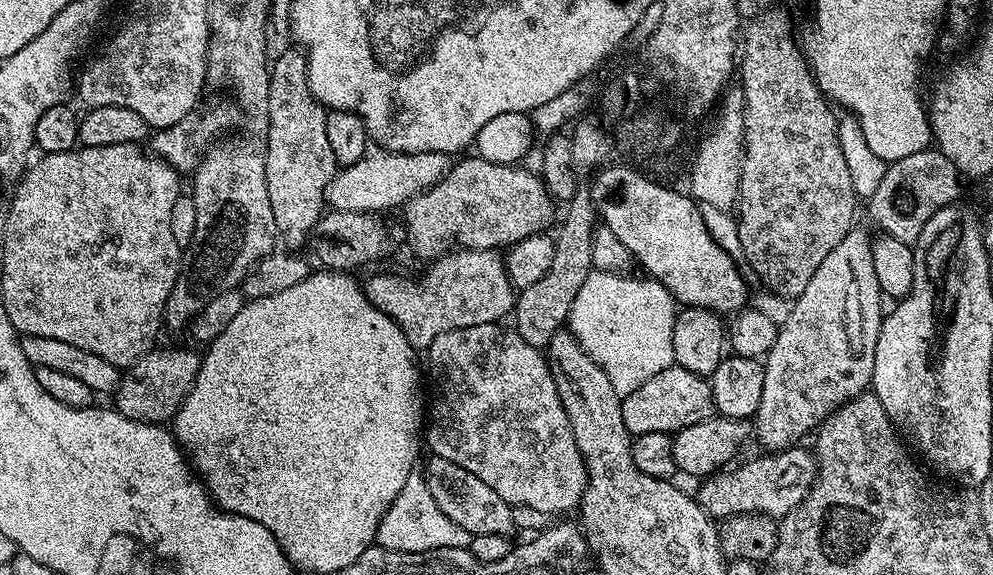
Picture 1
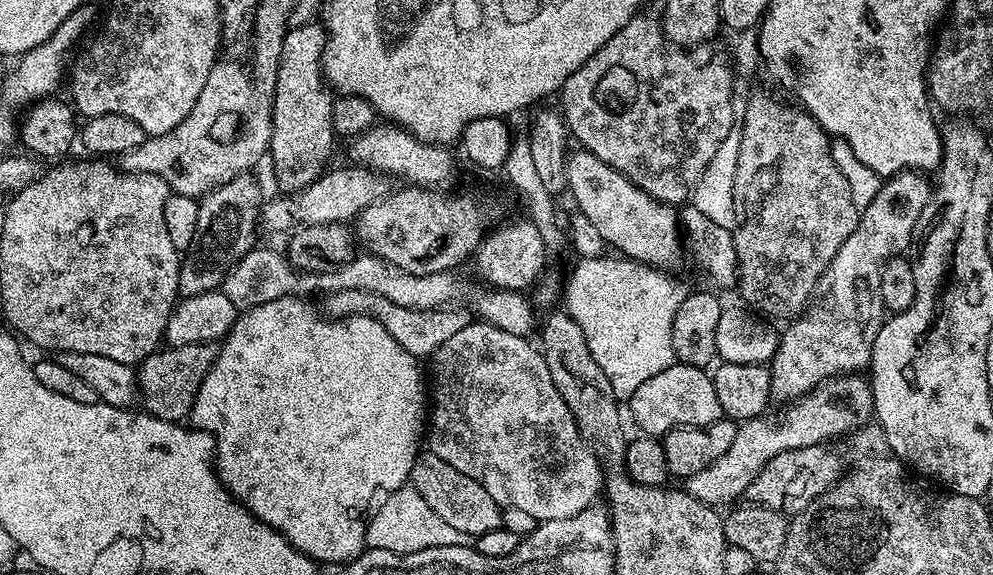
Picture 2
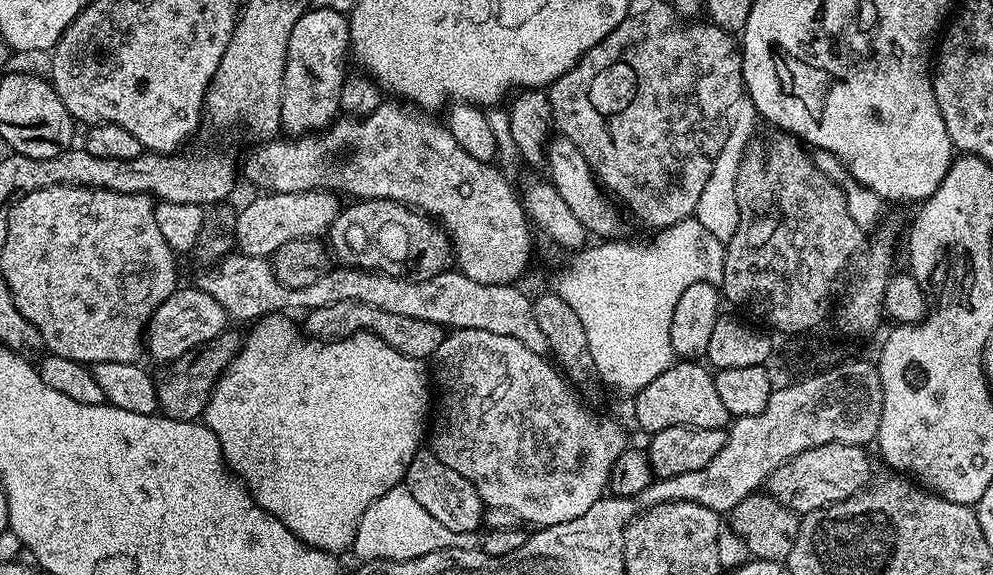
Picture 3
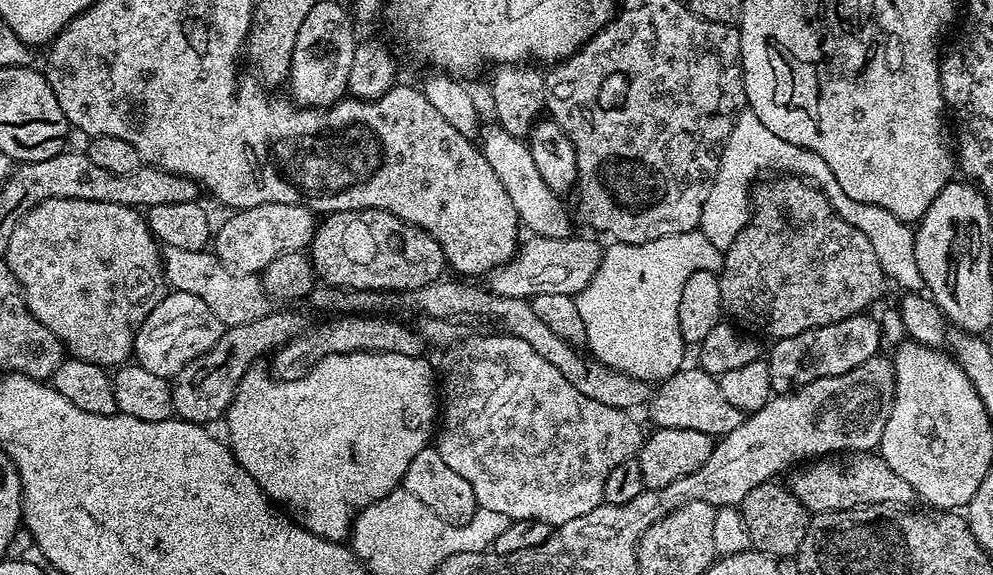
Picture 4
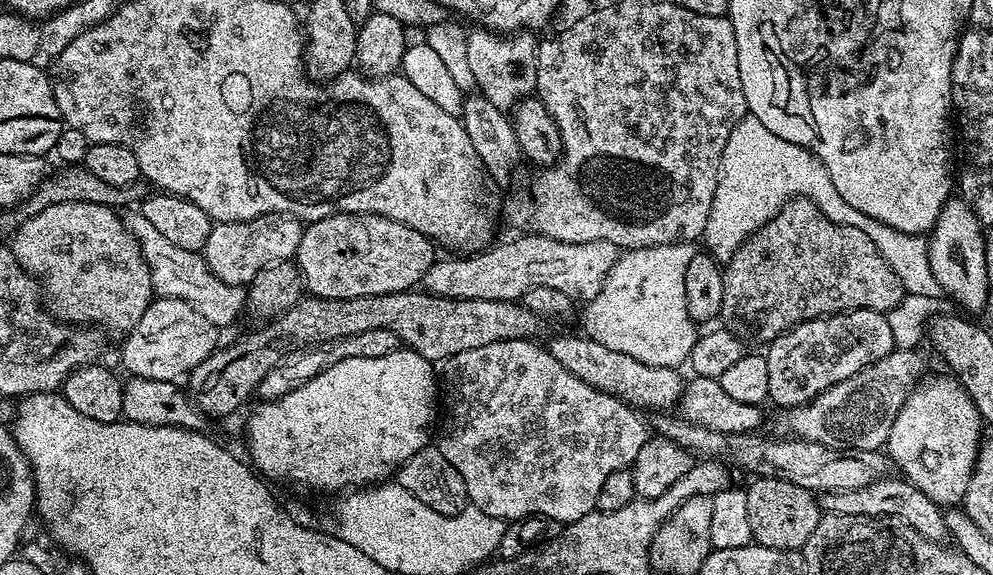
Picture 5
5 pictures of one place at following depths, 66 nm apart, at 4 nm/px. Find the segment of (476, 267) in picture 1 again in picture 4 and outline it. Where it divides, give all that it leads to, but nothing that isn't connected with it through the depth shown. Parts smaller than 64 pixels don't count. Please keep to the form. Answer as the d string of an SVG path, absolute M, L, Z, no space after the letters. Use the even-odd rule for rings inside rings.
M336 314L324 318L321 324L309 327L295 336L288 344L275 349L271 357L272 369L282 380L297 380L305 376L312 365L322 358L347 352L385 352L386 354L402 354L403 356L425 355L426 341L415 327L407 328L396 320L391 320L388 314Z

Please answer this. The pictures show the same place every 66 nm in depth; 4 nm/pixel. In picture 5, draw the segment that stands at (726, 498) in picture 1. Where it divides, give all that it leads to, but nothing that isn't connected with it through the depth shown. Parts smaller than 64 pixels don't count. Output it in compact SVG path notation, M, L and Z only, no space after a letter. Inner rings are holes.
M885 475L883 480L875 480L858 490L845 492L825 492L819 497L820 507L825 513L846 514L847 516L891 516L910 525L927 540L944 542L949 539L948 527L944 521L945 509L935 504L922 490L918 490L909 480Z

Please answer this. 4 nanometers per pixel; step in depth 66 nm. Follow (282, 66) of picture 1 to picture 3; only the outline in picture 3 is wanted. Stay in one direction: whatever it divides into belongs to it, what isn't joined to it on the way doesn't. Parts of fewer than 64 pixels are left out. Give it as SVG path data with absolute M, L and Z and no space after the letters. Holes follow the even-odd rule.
M311 7L294 22L286 54L286 74L280 123L289 137L321 131L341 115L340 99L346 79L344 67L350 64L352 25L338 10Z

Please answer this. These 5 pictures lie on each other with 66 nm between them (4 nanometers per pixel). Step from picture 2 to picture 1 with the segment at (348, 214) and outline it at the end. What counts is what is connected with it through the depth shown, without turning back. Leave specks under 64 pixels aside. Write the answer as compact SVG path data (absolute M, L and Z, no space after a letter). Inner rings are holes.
M377 151L377 156L366 154L358 162L341 167L336 177L328 184L326 204L338 212L375 212L384 214L387 208L399 209L426 190L430 190L452 169L453 161L446 152L390 152Z

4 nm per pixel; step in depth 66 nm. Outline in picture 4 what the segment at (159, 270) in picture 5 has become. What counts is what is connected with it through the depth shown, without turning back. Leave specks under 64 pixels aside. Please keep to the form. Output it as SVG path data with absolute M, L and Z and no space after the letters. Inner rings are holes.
M164 248L162 259L167 287L173 292L185 292L194 294L194 298L202 298L202 302L206 302L206 306L214 310L214 314L224 323L225 328L254 322L274 310L274 301L264 289L263 279L259 275L235 271L221 260L217 260L211 251Z

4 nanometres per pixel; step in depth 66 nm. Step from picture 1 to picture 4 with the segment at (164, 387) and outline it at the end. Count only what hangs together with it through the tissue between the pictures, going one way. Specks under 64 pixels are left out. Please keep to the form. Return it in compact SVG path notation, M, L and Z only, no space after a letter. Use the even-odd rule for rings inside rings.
M273 310L270 314L242 326L225 328L222 338L214 342L210 351L194 358L194 362L186 362L179 374L171 377L173 413L191 424L212 426L219 416L221 419L227 413L242 378L249 368L259 361L256 359L264 355L267 357L273 350L290 343L295 336L305 331L305 328L302 313L280 310Z

